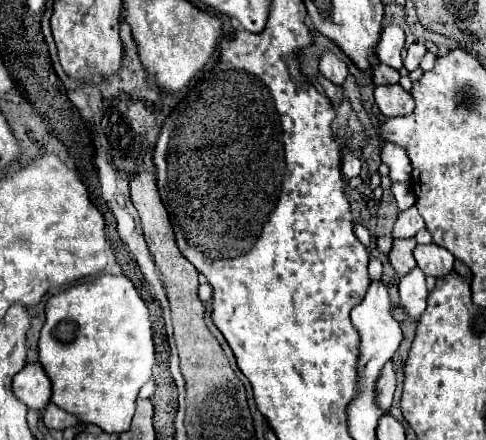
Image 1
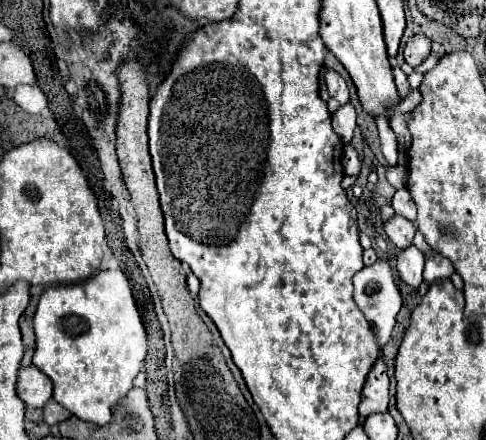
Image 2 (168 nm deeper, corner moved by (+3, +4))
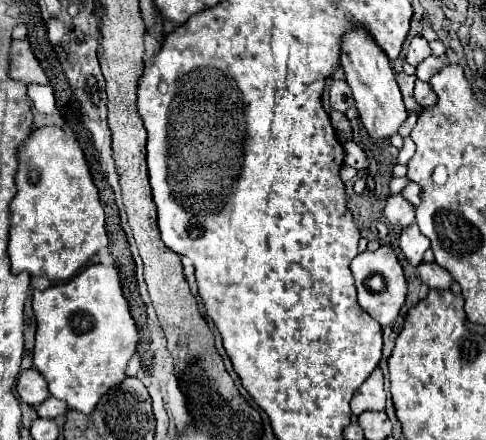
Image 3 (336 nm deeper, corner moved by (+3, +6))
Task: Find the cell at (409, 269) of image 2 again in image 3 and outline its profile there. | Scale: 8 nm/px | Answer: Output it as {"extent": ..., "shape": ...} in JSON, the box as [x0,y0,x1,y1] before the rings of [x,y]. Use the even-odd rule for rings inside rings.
{"extent":[399,224,429,266],"shape":[[[413,224],[409,228],[405,228],[401,232],[401,240],[399,240],[399,246],[401,246],[401,252],[403,256],[407,258],[407,262],[411,266],[419,266],[421,260],[423,260],[423,254],[425,250],[429,248],[429,240],[419,232],[419,228]]]}

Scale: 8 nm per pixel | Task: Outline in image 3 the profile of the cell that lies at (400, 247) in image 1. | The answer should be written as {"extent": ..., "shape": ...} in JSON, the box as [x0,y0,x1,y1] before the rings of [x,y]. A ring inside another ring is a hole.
{"extent":[385,194,415,228],"shape":[[[401,194],[389,196],[387,198],[387,206],[385,206],[385,218],[389,224],[399,226],[399,228],[407,228],[411,224],[415,224],[415,208],[409,206],[409,202],[405,202],[401,198]]]}

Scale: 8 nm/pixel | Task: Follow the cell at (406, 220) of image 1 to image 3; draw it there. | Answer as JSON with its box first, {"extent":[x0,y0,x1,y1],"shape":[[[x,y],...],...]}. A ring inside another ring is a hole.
{"extent":[401,182,421,206],"shape":[[[409,182],[409,184],[403,188],[401,196],[403,196],[411,206],[419,206],[419,202],[421,202],[421,188],[419,188],[417,184]]]}

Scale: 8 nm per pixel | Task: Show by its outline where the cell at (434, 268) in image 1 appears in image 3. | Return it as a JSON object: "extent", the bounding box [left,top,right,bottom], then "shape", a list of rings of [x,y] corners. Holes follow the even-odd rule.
{"extent":[419,262,453,290],"shape":[[[421,262],[419,264],[419,274],[421,274],[421,280],[429,286],[429,288],[437,288],[437,290],[443,290],[443,288],[449,288],[453,278],[447,270],[443,270],[437,262],[433,264],[427,264],[427,262]]]}

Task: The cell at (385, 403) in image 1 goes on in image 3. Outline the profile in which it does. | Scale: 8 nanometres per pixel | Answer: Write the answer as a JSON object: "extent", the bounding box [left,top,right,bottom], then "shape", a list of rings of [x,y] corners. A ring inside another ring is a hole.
{"extent":[351,366,385,416],"shape":[[[379,366],[373,370],[371,378],[359,386],[351,404],[353,404],[351,410],[353,410],[355,416],[359,416],[361,412],[367,412],[367,410],[385,410],[383,372],[381,372]]]}

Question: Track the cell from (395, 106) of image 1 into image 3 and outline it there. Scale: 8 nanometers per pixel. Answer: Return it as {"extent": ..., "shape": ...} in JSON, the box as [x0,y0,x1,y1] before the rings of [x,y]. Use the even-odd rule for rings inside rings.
{"extent":[415,80,437,106],"shape":[[[421,80],[415,82],[415,100],[419,106],[433,106],[437,102],[431,86],[427,82],[421,82]]]}

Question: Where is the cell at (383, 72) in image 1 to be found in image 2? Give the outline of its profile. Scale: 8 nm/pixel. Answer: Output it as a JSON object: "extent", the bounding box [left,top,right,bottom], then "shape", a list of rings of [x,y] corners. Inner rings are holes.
{"extent":[393,66,411,98],"shape":[[[399,66],[393,68],[393,74],[395,74],[395,84],[397,84],[397,90],[399,90],[399,96],[407,98],[407,94],[411,92],[411,86],[407,82],[407,74]]]}

